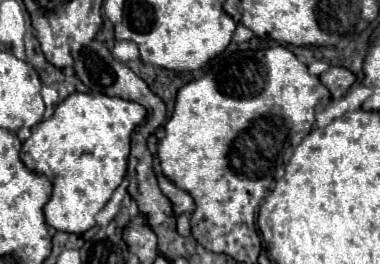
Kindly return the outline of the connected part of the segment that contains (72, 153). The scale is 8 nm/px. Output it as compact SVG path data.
M74 92L56 106L52 118L32 128L32 136L22 144L20 160L28 170L44 174L54 186L52 198L44 206L46 222L52 228L82 234L96 224L96 214L126 176L130 136L146 120L146 114L146 108L132 100Z

